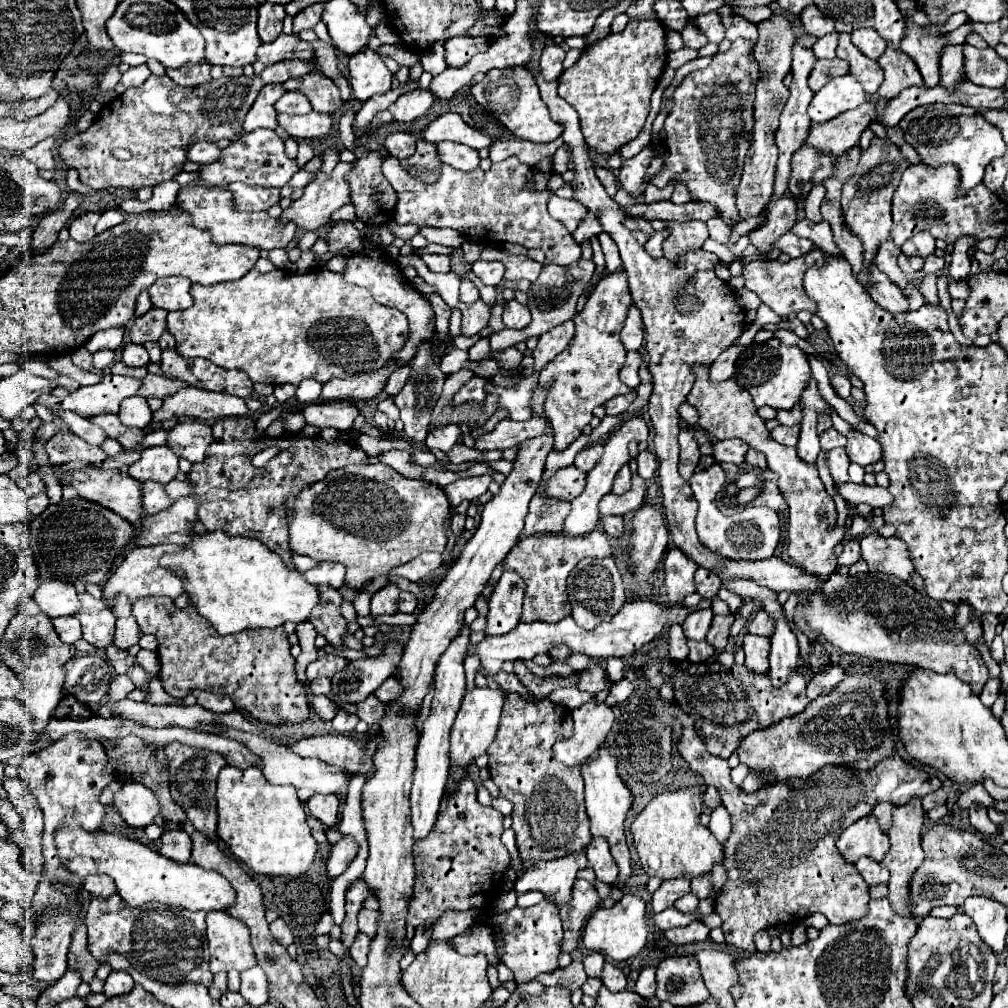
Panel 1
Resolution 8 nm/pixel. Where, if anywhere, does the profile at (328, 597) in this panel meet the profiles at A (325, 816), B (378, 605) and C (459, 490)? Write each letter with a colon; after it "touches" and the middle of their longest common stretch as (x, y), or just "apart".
A: apart
B: apart
C: apart

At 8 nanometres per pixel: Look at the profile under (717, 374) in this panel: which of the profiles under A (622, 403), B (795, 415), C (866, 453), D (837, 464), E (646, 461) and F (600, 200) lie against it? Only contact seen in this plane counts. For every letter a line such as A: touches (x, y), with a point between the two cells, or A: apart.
A: apart
B: apart
C: apart
D: apart
E: apart
F: touches (719, 354)

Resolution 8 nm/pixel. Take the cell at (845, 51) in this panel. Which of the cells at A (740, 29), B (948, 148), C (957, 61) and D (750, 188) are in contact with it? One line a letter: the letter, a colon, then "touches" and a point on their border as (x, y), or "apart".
A: apart
B: apart
C: apart
D: apart

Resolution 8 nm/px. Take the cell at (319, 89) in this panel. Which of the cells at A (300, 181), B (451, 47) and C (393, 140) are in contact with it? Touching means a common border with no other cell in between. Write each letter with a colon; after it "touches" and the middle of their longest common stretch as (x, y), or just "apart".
A: apart
B: apart
C: apart

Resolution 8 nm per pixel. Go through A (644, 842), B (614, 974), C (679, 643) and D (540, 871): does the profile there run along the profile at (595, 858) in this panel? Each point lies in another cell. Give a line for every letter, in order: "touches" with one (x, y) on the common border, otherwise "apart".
A: apart
B: apart
C: apart
D: touches (586, 857)

